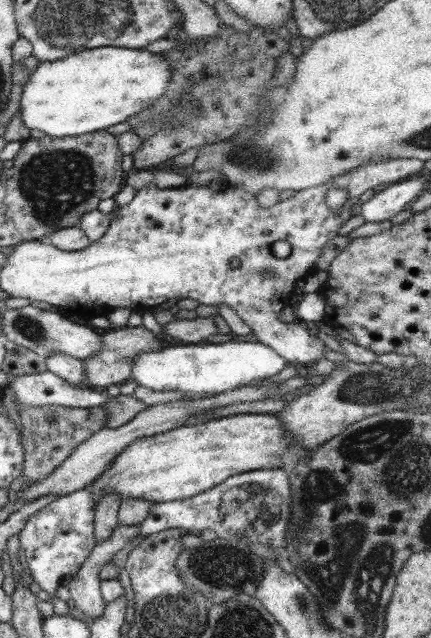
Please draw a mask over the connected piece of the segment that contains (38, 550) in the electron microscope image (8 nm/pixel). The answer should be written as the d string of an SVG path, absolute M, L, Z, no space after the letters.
M86 487L80 491L59 496L46 507L37 511L18 533L21 543L21 558L24 560L32 579L40 586L45 596L58 615L70 615L66 602L54 596L56 588L68 577L73 576L81 565L90 557L90 552L97 544L95 538L95 501Z

